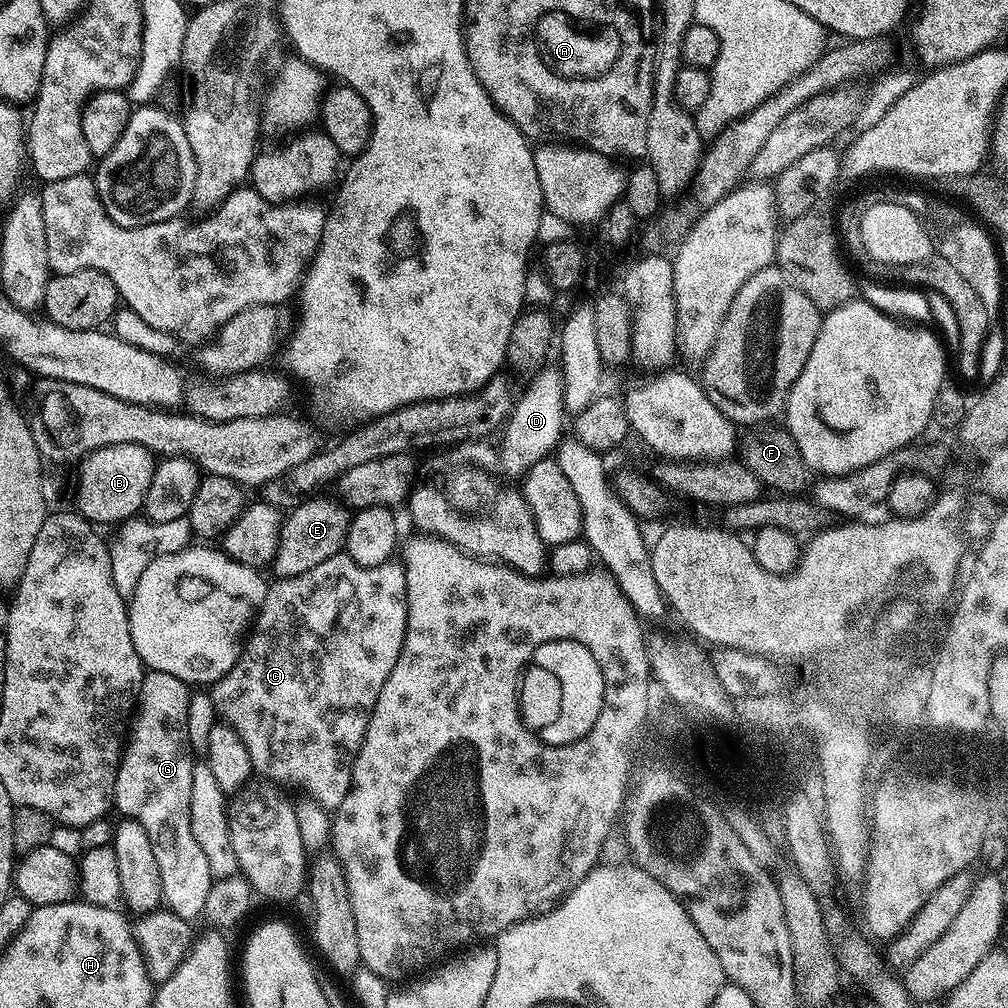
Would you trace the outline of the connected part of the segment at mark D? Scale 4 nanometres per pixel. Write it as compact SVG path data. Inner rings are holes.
M556 366L543 368L536 370L541 372L534 373L524 392L522 388L517 395L516 405L502 429L504 445L499 445L498 448L498 464L509 477L516 476L512 478L523 477L534 466L534 462L549 459L557 451L557 445L565 435L564 374Z

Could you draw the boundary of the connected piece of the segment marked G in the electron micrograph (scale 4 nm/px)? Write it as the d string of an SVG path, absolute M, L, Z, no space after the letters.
M151 670L145 671L144 677L142 678L142 690L140 691L140 697L136 699L136 711L130 721L130 731L126 736L126 743L124 746L124 753L120 755L120 765L118 766L118 778L114 782L114 808L115 811L120 811L119 814L123 819L126 820L136 820L142 826L142 830L146 830L146 835L150 838L150 846L154 850L154 859L158 862L158 875L162 877L162 894L164 895L163 903L166 905L167 911L173 912L174 914L178 914L178 918L182 918L183 920L187 920L189 922L195 921L195 916L198 918L204 916L204 907L206 906L206 898L210 895L210 886L213 882L213 876L210 874L210 866L206 863L206 853L203 852L202 846L198 846L198 841L194 838L194 830L190 826L190 790L194 786L194 751L190 744L190 737L187 733L187 711L190 705L190 698L192 696L192 692L190 691L189 685L183 684L181 680L178 678L174 678L174 674L162 674L161 672L153 672Z

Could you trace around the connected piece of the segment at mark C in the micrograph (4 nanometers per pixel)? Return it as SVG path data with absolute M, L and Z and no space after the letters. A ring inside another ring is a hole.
M341 554L326 558L326 562L318 562L318 566L314 566L314 570L306 570L306 574L298 574L285 580L277 579L276 584L273 583L269 587L260 611L256 614L254 631L247 637L240 661L210 688L217 717L223 718L238 729L240 737L246 742L246 750L250 750L253 773L267 780L274 780L281 786L298 784L304 787L301 789L305 793L315 797L321 806L329 810L335 810L342 802L342 798L346 798L352 785L354 758L362 746L362 738L366 738L366 726L370 722L374 702L378 702L378 694L382 694L382 685L386 678L390 678L390 670L394 670L398 654L402 654L402 642L408 629L406 574L407 570L403 563L396 558L382 562L382 566L367 568L358 566L358 562L354 562L347 554Z

